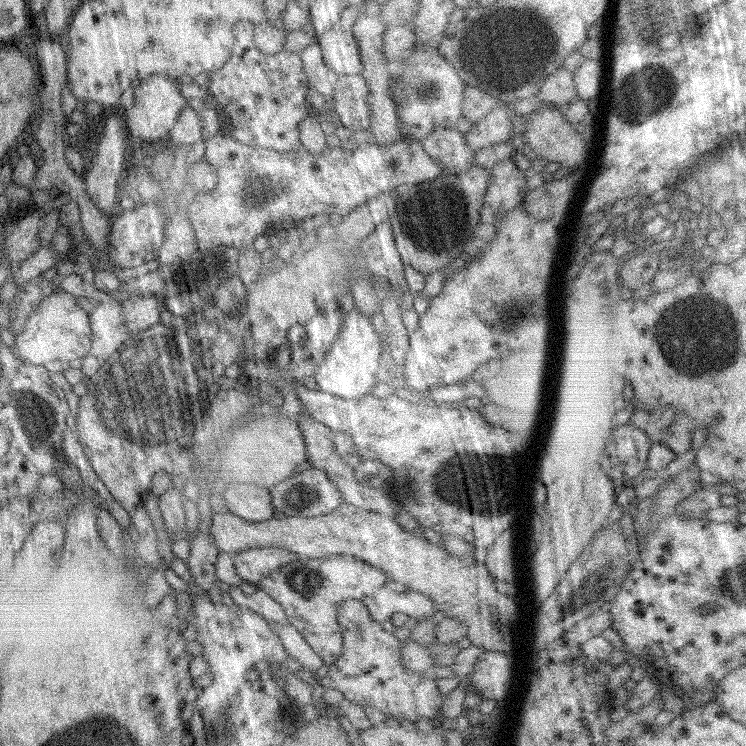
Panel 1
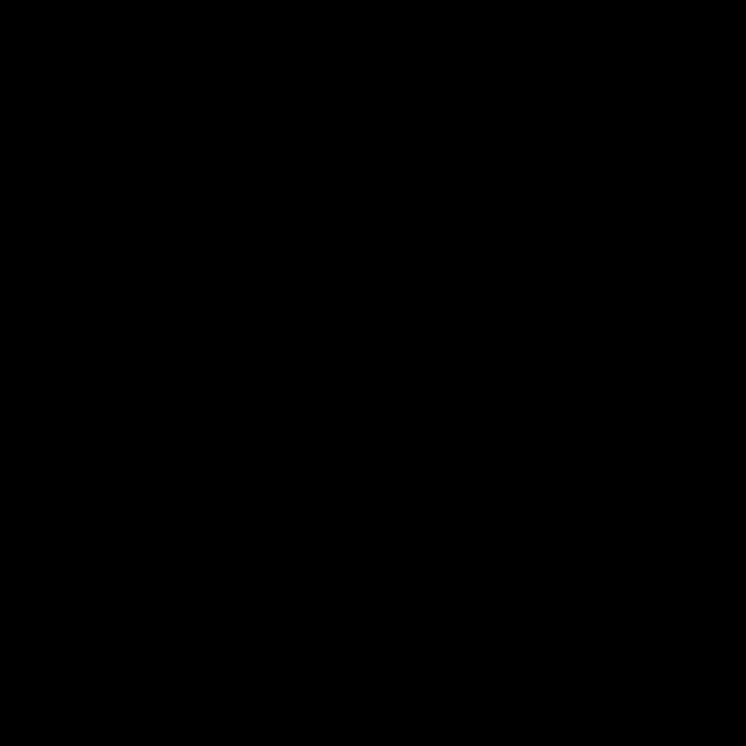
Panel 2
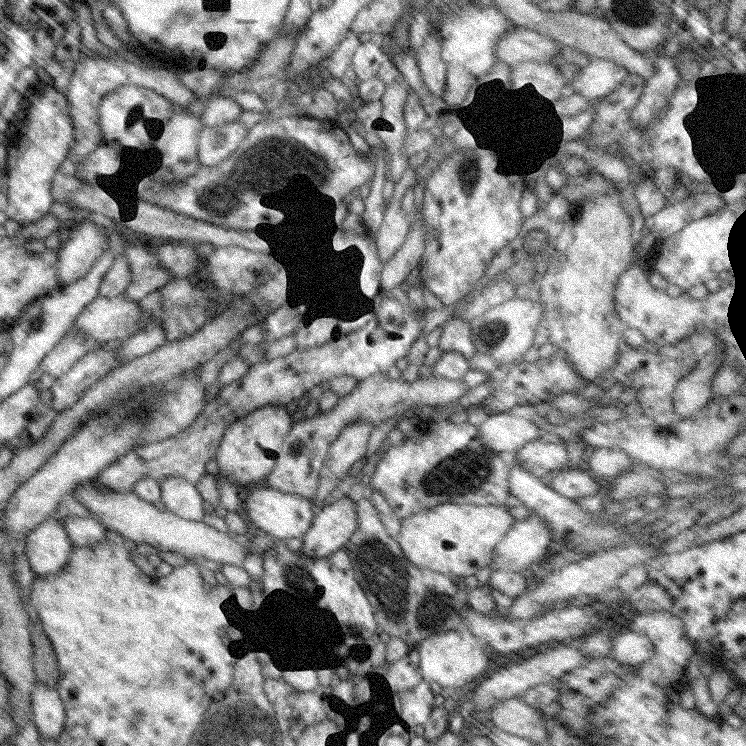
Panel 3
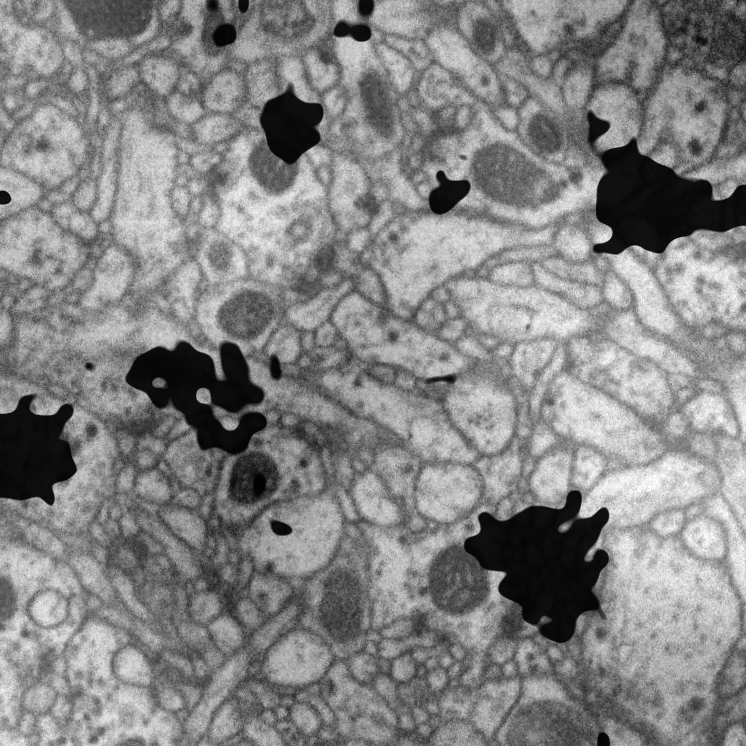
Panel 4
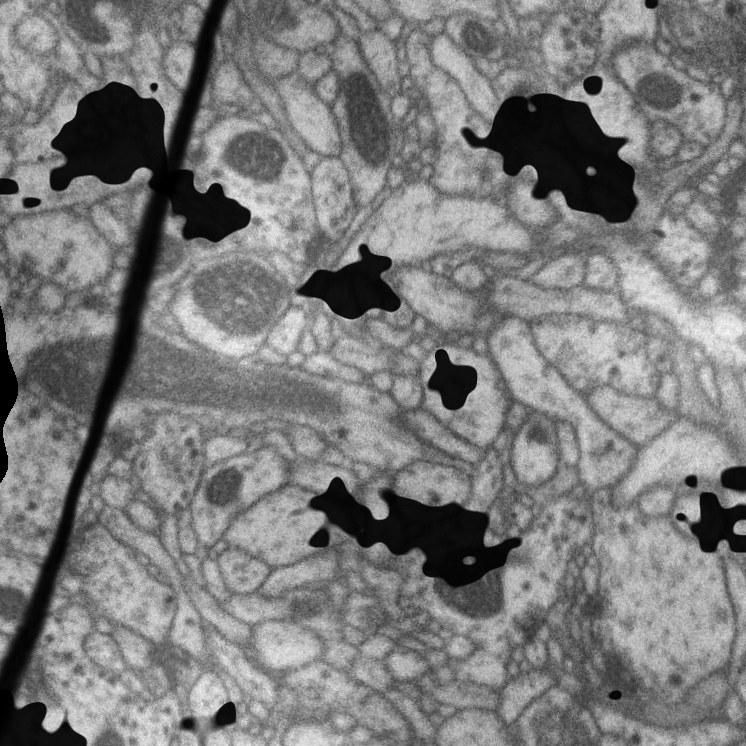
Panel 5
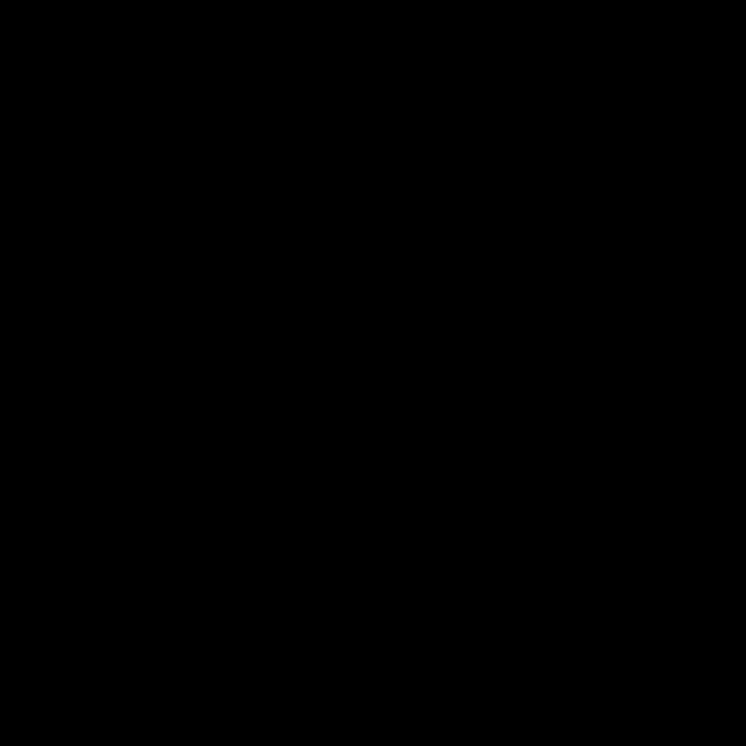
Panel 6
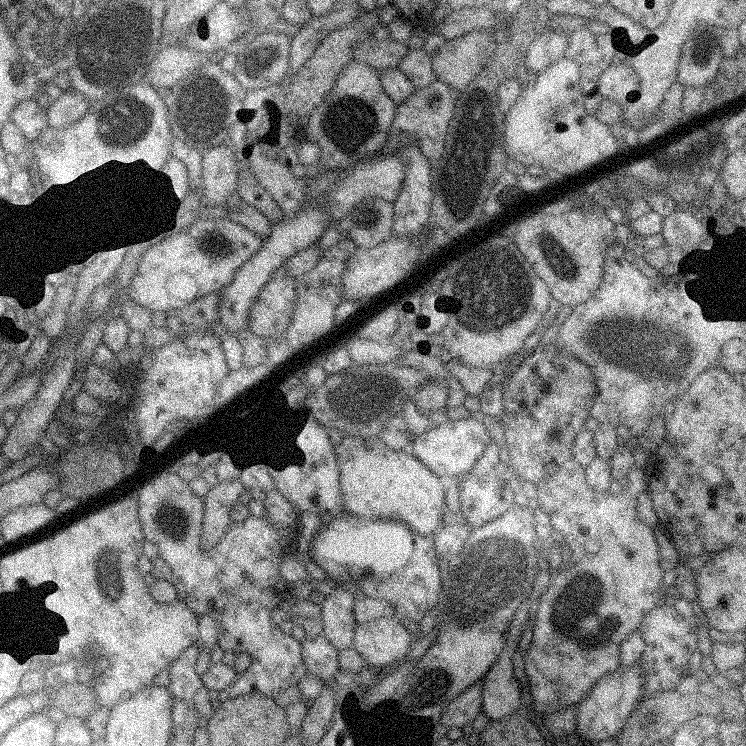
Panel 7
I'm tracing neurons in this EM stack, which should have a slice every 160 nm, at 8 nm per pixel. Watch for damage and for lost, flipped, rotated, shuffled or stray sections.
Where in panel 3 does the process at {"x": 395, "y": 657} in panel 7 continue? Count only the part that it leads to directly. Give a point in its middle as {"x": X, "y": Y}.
{"x": 453, "y": 659}

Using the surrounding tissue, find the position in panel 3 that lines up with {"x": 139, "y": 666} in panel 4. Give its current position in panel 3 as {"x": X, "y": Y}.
{"x": 623, "y": 650}

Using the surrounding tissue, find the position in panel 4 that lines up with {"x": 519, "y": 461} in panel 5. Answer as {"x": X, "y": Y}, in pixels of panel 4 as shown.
{"x": 532, "y": 465}

